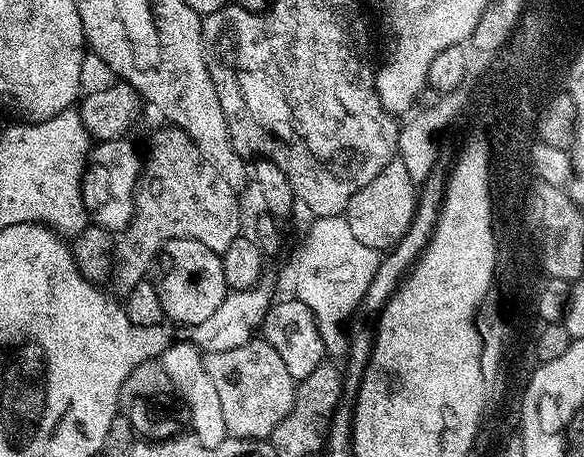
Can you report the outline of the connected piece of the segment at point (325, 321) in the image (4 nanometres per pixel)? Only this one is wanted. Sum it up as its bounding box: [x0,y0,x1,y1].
[293,214,382,356]

